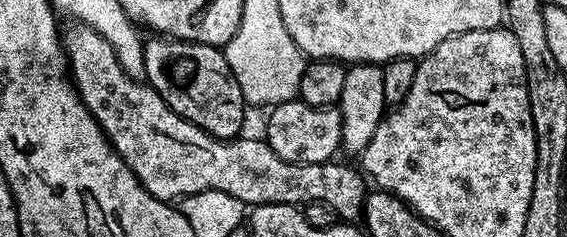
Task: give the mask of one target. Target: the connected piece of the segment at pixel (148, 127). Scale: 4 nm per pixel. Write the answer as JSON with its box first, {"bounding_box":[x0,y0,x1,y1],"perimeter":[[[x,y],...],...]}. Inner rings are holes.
{"bounding_box":[62,22,365,221],"perimeter":[[[72,22],[71,28],[62,32],[63,49],[67,52],[69,75],[79,92],[81,101],[89,109],[89,113],[101,125],[107,134],[107,139],[113,149],[133,169],[137,181],[148,191],[154,199],[164,201],[182,201],[187,195],[201,193],[209,189],[217,189],[221,193],[229,193],[229,197],[237,197],[245,205],[260,207],[266,203],[273,205],[293,205],[302,208],[310,203],[320,203],[336,212],[343,221],[355,221],[363,214],[363,201],[365,198],[365,176],[362,170],[346,167],[340,161],[325,163],[290,163],[281,161],[277,153],[273,153],[266,138],[246,139],[215,139],[205,133],[197,125],[185,121],[159,94],[151,88],[151,84],[129,77],[121,69],[121,61],[117,61],[117,53],[101,33],[89,29],[83,23]]]}

